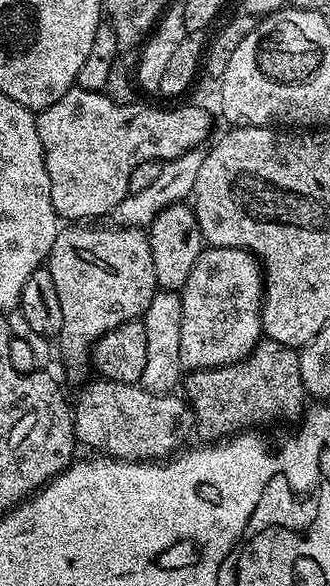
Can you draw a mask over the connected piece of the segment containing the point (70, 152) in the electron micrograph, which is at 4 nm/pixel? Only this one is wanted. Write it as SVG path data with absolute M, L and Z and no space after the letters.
M77 87L69 89L64 95L60 95L60 99L56 99L56 103L52 103L52 107L41 110L37 114L36 120L38 122L40 143L46 160L48 183L52 183L52 207L58 212L59 218L70 223L86 223L91 219L98 219L94 217L105 218L116 207L116 203L120 203L120 199L124 199L126 194L130 192L130 176L132 171L136 171L136 167L140 167L140 163L148 163L149 161L164 162L176 159L188 151L199 148L203 144L201 141L210 133L210 117L198 105L182 105L179 109L153 109L152 106L141 105L141 103L118 105L113 99L107 97L105 92L93 93L87 89Z

